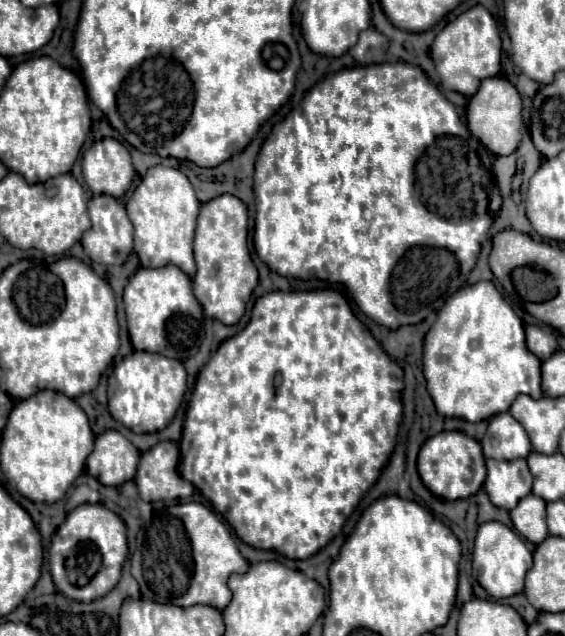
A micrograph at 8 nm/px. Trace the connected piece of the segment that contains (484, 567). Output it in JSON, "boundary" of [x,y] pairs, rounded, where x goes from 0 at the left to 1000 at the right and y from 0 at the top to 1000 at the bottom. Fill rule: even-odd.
{"boundary":[[[865,819],[855,822],[841,844],[837,860],[837,907],[848,914],[848,920],[876,942],[904,939],[926,929],[929,901],[943,892],[943,876],[929,854],[890,822]]]}

